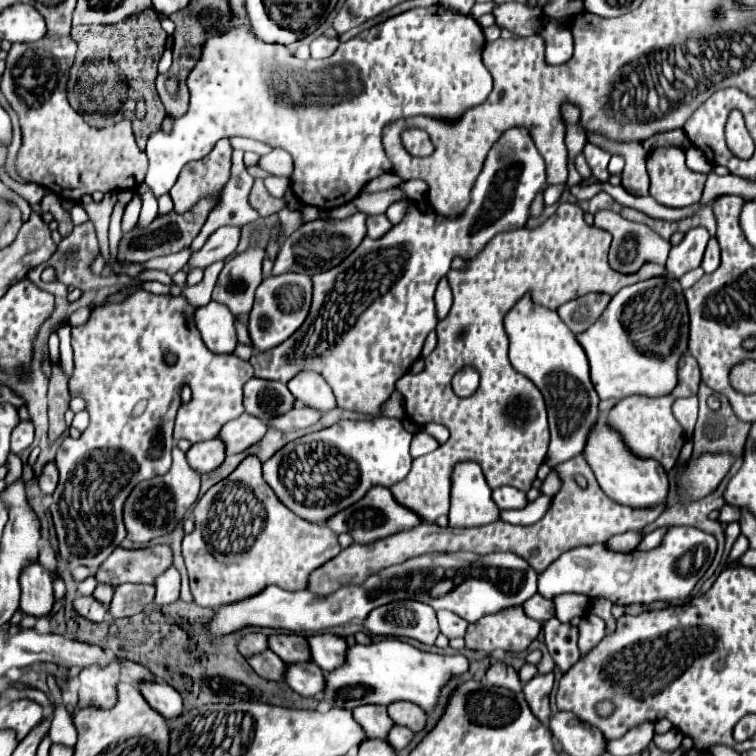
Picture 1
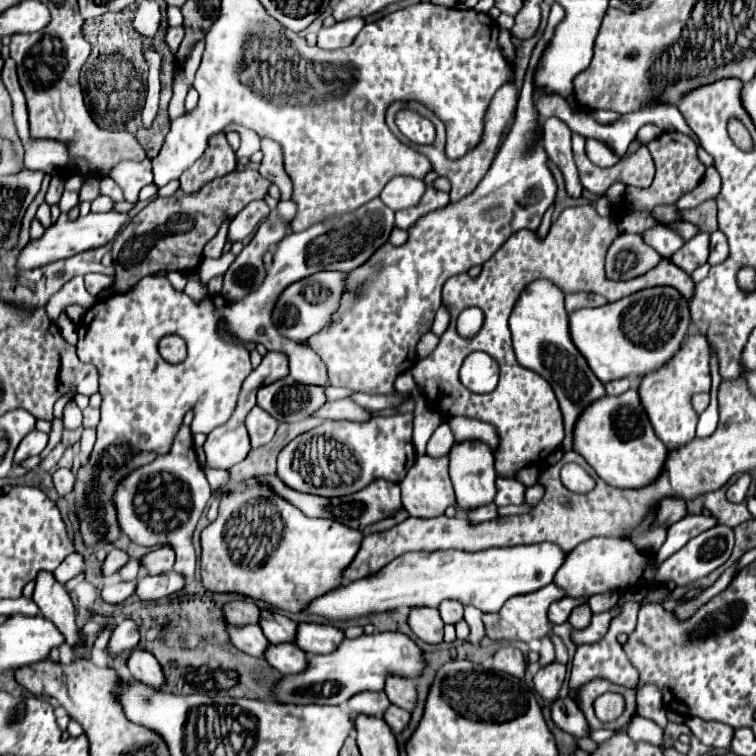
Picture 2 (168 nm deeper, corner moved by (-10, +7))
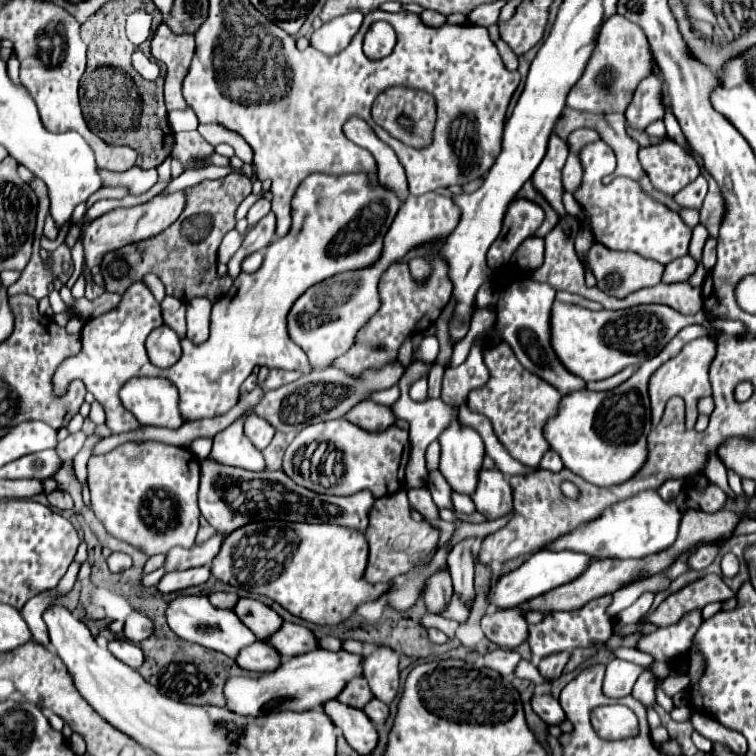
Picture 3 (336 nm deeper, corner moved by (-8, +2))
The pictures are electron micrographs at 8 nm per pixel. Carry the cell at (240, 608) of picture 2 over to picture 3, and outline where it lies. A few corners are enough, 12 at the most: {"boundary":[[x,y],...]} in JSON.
{"boundary":[[210,592],[212,606],[232,610],[238,594]]}

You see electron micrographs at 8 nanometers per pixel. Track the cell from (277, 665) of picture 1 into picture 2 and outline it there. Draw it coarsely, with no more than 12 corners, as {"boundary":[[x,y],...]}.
{"boundary":[[258,625],[230,629],[234,645],[264,657],[270,643]]}

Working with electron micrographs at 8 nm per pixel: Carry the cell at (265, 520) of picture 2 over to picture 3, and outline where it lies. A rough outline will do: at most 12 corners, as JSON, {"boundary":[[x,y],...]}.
{"boundary":[[252,522],[212,576],[320,626],[394,582],[368,542],[332,524]]}

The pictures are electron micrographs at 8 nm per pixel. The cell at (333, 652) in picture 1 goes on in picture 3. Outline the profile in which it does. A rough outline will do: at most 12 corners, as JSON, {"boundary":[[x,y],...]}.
{"boundary":[[284,622],[266,642],[284,658],[318,648],[308,628]]}

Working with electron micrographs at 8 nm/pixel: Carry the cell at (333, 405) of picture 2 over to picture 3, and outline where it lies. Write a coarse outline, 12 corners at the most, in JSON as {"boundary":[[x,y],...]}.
{"boundary":[[360,402],[344,418],[364,430],[396,424],[392,408]]}

